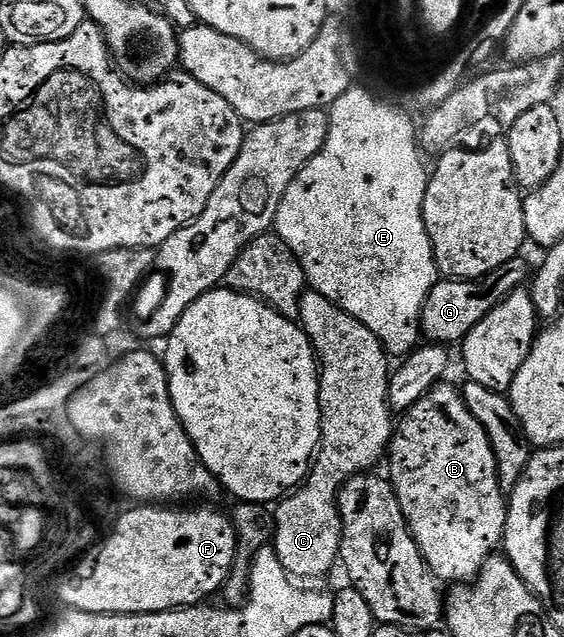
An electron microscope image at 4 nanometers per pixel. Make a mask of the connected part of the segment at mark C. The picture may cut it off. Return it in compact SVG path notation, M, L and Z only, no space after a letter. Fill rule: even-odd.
M307 289L298 299L297 321L302 331L308 336L310 343L314 345L314 353L320 363L318 399L322 413L322 439L305 482L281 499L273 511L272 545L280 564L284 564L287 572L295 579L306 580L302 578L324 577L339 561L342 548L342 517L338 511L340 488L354 474L373 471L374 465L381 458L383 461L390 445L390 438L394 434L396 422L392 417L388 400L392 362L382 346L382 341L368 328L364 328L360 320L348 316L348 312L332 304L332 300L320 296L320 292L312 289Z

